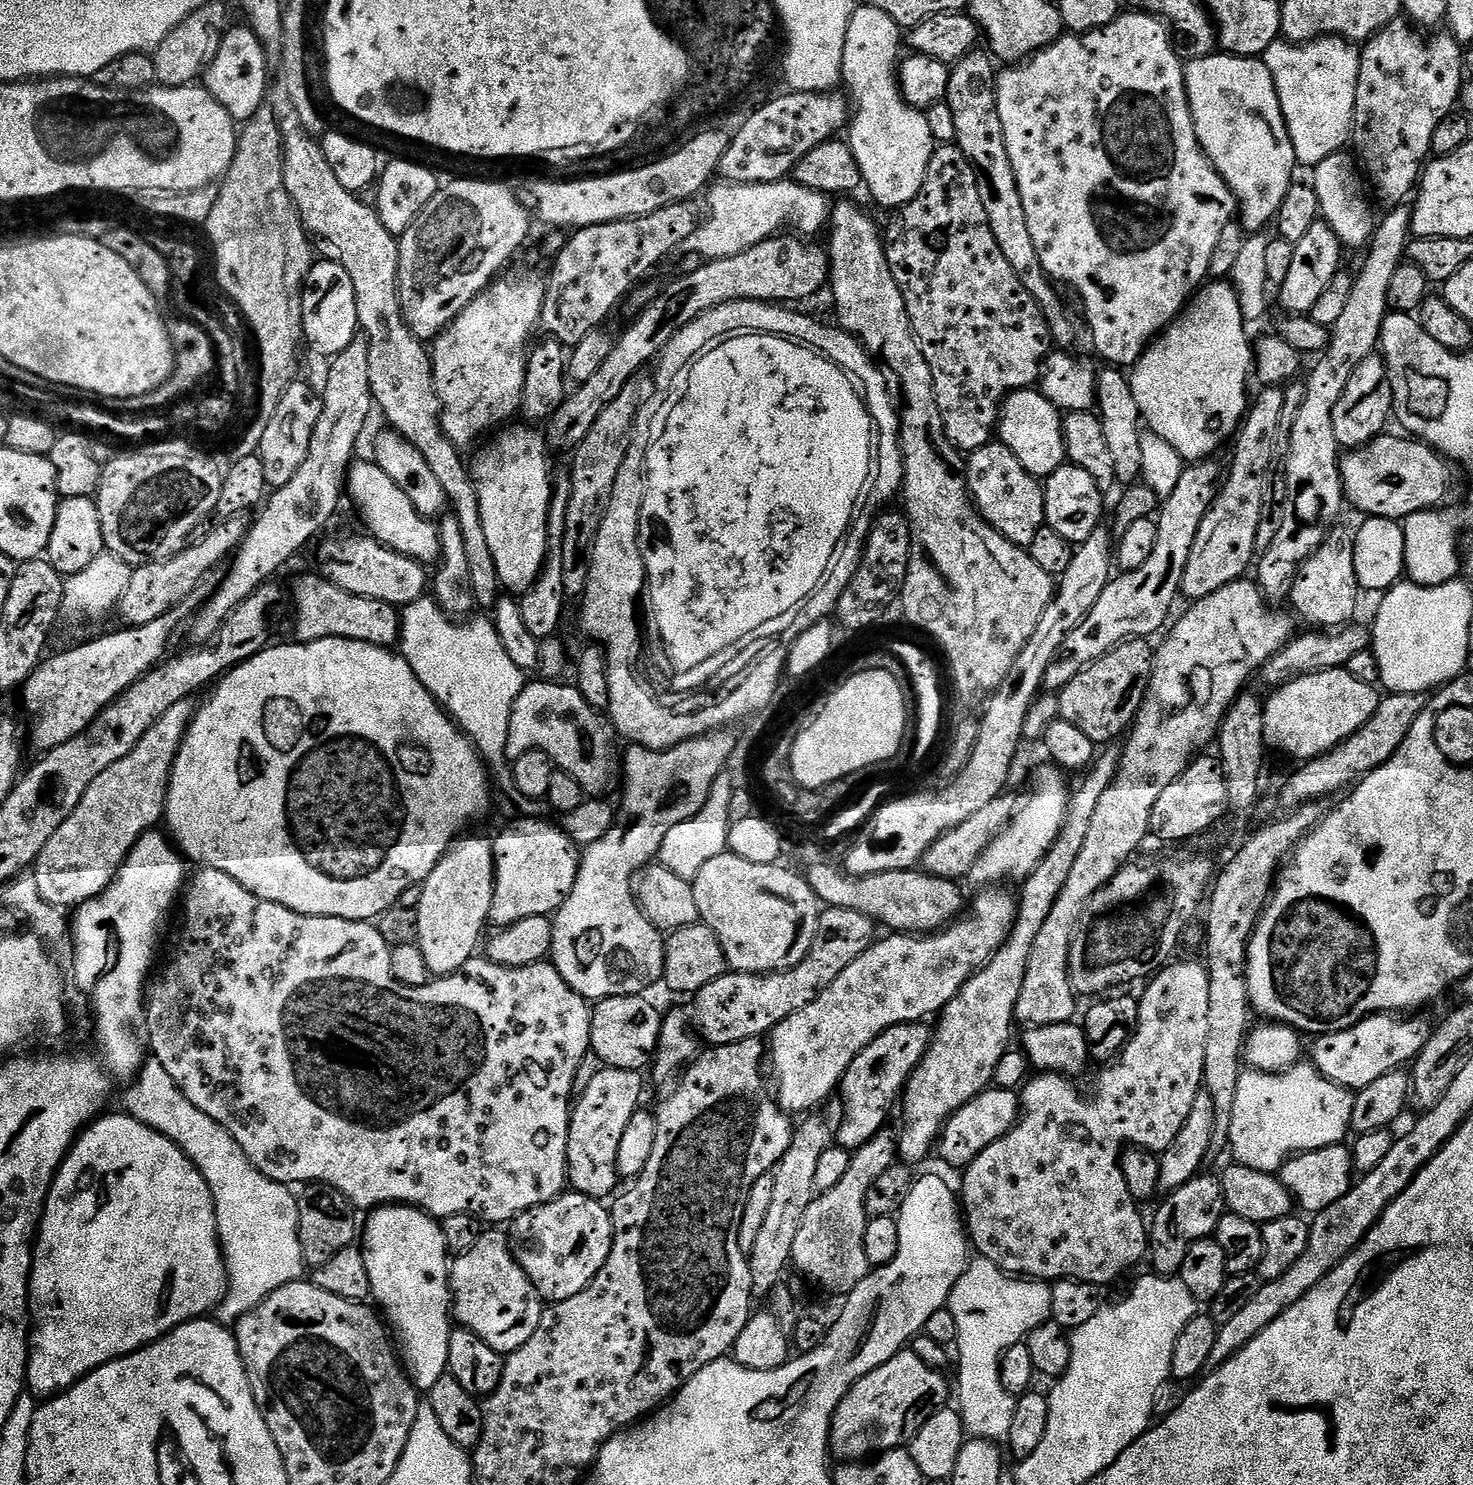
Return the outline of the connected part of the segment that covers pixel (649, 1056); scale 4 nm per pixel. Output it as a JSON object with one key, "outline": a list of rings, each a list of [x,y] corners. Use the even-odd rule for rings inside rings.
{"outline":[[[641,994],[639,996],[611,996],[605,1000],[595,1001],[592,1008],[592,1025],[590,1026],[590,1042],[592,1043],[590,1051],[598,1056],[604,1066],[640,1072],[651,1065],[660,1041],[662,1012],[661,1009],[656,1009],[647,1000],[648,998],[647,995]]]}

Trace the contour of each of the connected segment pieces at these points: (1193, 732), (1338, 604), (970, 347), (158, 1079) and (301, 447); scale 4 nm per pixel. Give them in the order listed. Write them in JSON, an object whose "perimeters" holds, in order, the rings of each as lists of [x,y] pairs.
{"perimeters":[[[[1248,578],[1235,580],[1222,586],[1222,590],[1214,590],[1214,594],[1188,606],[1181,614],[1180,621],[1167,629],[1168,637],[1161,642],[1160,648],[1158,644],[1155,649],[1148,692],[1144,695],[1143,704],[1140,705],[1140,713],[1136,715],[1127,733],[1128,745],[1123,745],[1117,778],[1108,787],[1106,794],[1102,794],[1098,806],[1094,809],[1094,819],[1090,822],[1090,831],[1086,833],[1086,843],[1083,844],[1078,858],[1074,858],[1074,870],[1070,870],[1070,878],[1066,878],[1066,886],[1062,886],[1062,894],[1058,894],[1054,910],[1050,910],[1049,917],[1042,924],[1042,930],[1038,930],[1038,938],[1034,940],[1026,982],[1022,984],[1022,994],[1018,994],[1016,1007],[1016,1020],[1024,1023],[1024,1026],[1037,1028],[1051,1024],[1066,1024],[1075,1017],[1072,1015],[1076,1012],[1078,993],[1072,988],[1068,977],[1068,963],[1072,940],[1076,936],[1077,928],[1080,927],[1082,914],[1090,898],[1098,894],[1100,887],[1110,883],[1117,870],[1139,853],[1136,851],[1139,850],[1140,843],[1150,836],[1154,804],[1158,802],[1164,788],[1170,786],[1170,782],[1174,782],[1186,771],[1197,753],[1207,749],[1204,747],[1215,741],[1225,712],[1235,702],[1236,697],[1245,691],[1247,684],[1244,683],[1259,673],[1264,663],[1293,639],[1293,617],[1287,611],[1275,612],[1271,607],[1275,608],[1260,591],[1259,583]]],[[[1333,527],[1322,546],[1318,546],[1318,550],[1314,550],[1314,554],[1301,566],[1292,587],[1291,611],[1316,630],[1339,630],[1345,627],[1355,617],[1352,615],[1362,596],[1358,578],[1355,577],[1353,533],[1340,527]]],[[[955,142],[933,147],[930,166],[926,170],[926,178],[922,182],[922,190],[893,216],[896,217],[889,222],[888,232],[886,228],[883,233],[884,253],[888,259],[890,270],[894,274],[894,282],[898,282],[904,295],[906,314],[910,314],[910,326],[914,330],[918,346],[930,366],[930,374],[934,378],[934,394],[938,402],[938,410],[942,414],[946,438],[950,438],[950,442],[955,446],[957,452],[967,454],[993,443],[994,433],[998,428],[1000,410],[1005,398],[1012,392],[1021,392],[1024,388],[1031,388],[1039,381],[1044,367],[1044,359],[1049,352],[1053,351],[1054,341],[1038,302],[1034,302],[1034,298],[1028,293],[1026,286],[1022,286],[1018,274],[1014,274],[1014,270],[1010,270],[1010,262],[1006,262],[1006,254],[1002,254],[1002,250],[998,250],[998,242],[994,242],[994,230],[990,230],[990,222],[986,218],[986,210],[982,206],[982,194],[978,194],[976,169],[972,167],[971,162],[962,154],[962,150]]],[[[155,1058],[145,1059],[143,1068],[125,1088],[128,1089],[124,1092],[123,1111],[177,1144],[186,1154],[186,1158],[190,1158],[192,1165],[200,1171],[202,1178],[206,1178],[206,1186],[210,1186],[210,1194],[216,1207],[216,1232],[220,1236],[220,1251],[224,1253],[224,1265],[228,1267],[228,1291],[216,1305],[214,1319],[217,1324],[235,1325],[236,1321],[257,1308],[274,1290],[305,1275],[306,1265],[298,1238],[297,1193],[289,1185],[274,1182],[266,1178],[266,1174],[259,1172],[242,1150],[242,1146],[236,1144],[236,1139],[225,1128],[218,1126],[214,1118],[199,1112],[194,1102],[190,1102],[190,1098],[186,1098],[182,1090],[178,1090],[174,1078],[166,1074],[162,1062]]],[[[295,379],[282,396],[258,451],[262,466],[266,470],[266,482],[272,490],[286,486],[286,482],[294,478],[298,466],[302,466],[306,458],[306,450],[310,450],[310,434],[314,434],[318,411],[318,392],[310,385],[303,384],[302,380]]]]}

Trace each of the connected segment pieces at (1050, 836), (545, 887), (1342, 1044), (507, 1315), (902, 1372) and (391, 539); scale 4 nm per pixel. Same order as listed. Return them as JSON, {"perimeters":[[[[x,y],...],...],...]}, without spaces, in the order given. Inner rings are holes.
{"perimeters":[[[[1056,766],[1049,767],[1050,768],[1042,769],[1041,772],[1037,774],[1036,789],[1033,790],[1032,797],[1030,797],[1029,800],[1025,802],[1025,804],[1023,801],[1023,803],[1019,805],[1016,815],[1012,817],[1011,824],[1009,824],[1008,827],[1000,833],[1000,835],[996,836],[991,846],[987,848],[986,851],[983,852],[983,854],[980,855],[980,857],[978,858],[978,862],[974,862],[974,866],[972,867],[972,871],[970,873],[970,880],[973,880],[974,883],[980,884],[979,886],[996,886],[999,885],[1001,882],[1008,882],[1004,880],[1017,880],[1017,882],[1023,881],[1025,878],[1031,875],[1035,868],[1037,868],[1038,865],[1042,862],[1044,856],[1047,855],[1048,851],[1054,846],[1056,839],[1058,838],[1060,831],[1064,826],[1064,819],[1068,817],[1068,805],[1070,803],[1070,788],[1068,790],[1067,786],[1064,785],[1064,777],[1066,777],[1065,773]]],[[[520,818],[500,837],[495,837],[496,885],[489,921],[497,929],[509,928],[522,918],[552,916],[566,902],[580,869],[581,849],[563,827],[547,824],[547,819]]],[[[1396,1014],[1367,1016],[1358,1021],[1353,1028],[1321,1036],[1312,1048],[1311,1063],[1328,1080],[1341,1084],[1349,1090],[1359,1090],[1378,1082],[1382,1074],[1390,1074],[1405,1066],[1411,1065],[1417,1054],[1426,1046],[1432,1037],[1433,1025],[1416,1018],[1401,1018]]],[[[500,1230],[485,1231],[467,1254],[451,1261],[450,1304],[459,1327],[469,1328],[486,1346],[501,1354],[518,1350],[530,1342],[534,1330],[538,1330],[542,1311],[536,1287],[512,1257],[507,1235]]],[[[902,1350],[890,1362],[870,1370],[842,1398],[832,1416],[831,1455],[840,1462],[864,1462],[911,1444],[928,1419],[949,1403],[944,1375],[939,1368],[928,1368],[911,1350]]],[[[357,459],[348,469],[346,492],[356,503],[360,516],[364,519],[367,535],[390,550],[419,564],[432,566],[440,559],[441,529],[436,529],[431,519],[414,510],[414,502],[386,475],[371,459]]]]}

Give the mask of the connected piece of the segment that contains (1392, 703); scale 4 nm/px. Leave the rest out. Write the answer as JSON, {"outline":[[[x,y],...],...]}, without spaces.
{"outline":[[[1391,693],[1381,699],[1372,717],[1350,738],[1332,748],[1323,756],[1301,763],[1300,768],[1284,784],[1280,800],[1288,810],[1295,810],[1301,805],[1323,801],[1323,796],[1332,796],[1335,792],[1343,793],[1364,779],[1375,768],[1382,767],[1396,753],[1398,746],[1406,742],[1410,726],[1418,722],[1418,714],[1426,710],[1429,697],[1422,693]]]}

